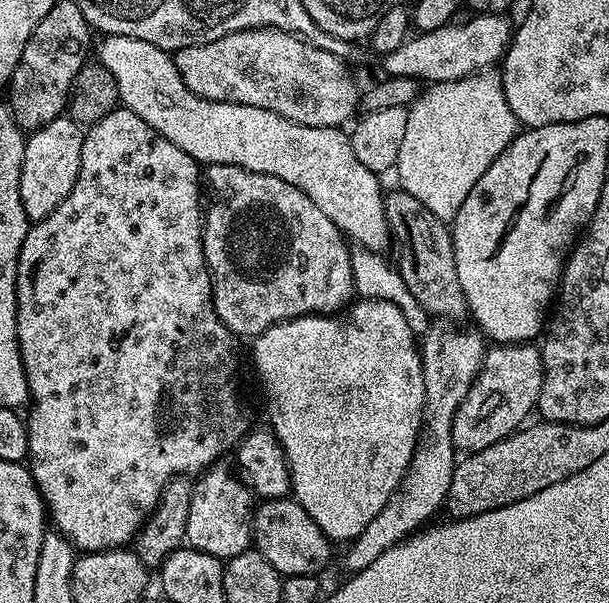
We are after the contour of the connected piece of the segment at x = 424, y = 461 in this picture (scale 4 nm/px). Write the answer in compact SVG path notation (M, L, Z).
M434 320L427 325L425 334L421 335L420 353L426 401L422 409L421 433L418 435L410 467L406 469L398 491L388 496L388 504L376 512L376 520L372 520L372 524L368 524L368 528L364 528L364 532L360 532L360 536L349 543L350 551L346 554L346 562L351 566L351 571L368 568L376 556L384 556L388 548L418 533L433 519L430 517L437 510L441 511L445 507L456 465L456 447L450 434L452 424L460 404L468 396L478 371L482 368L482 357L487 352L487 347L482 346L483 335L477 329L461 330L462 328L449 320Z

